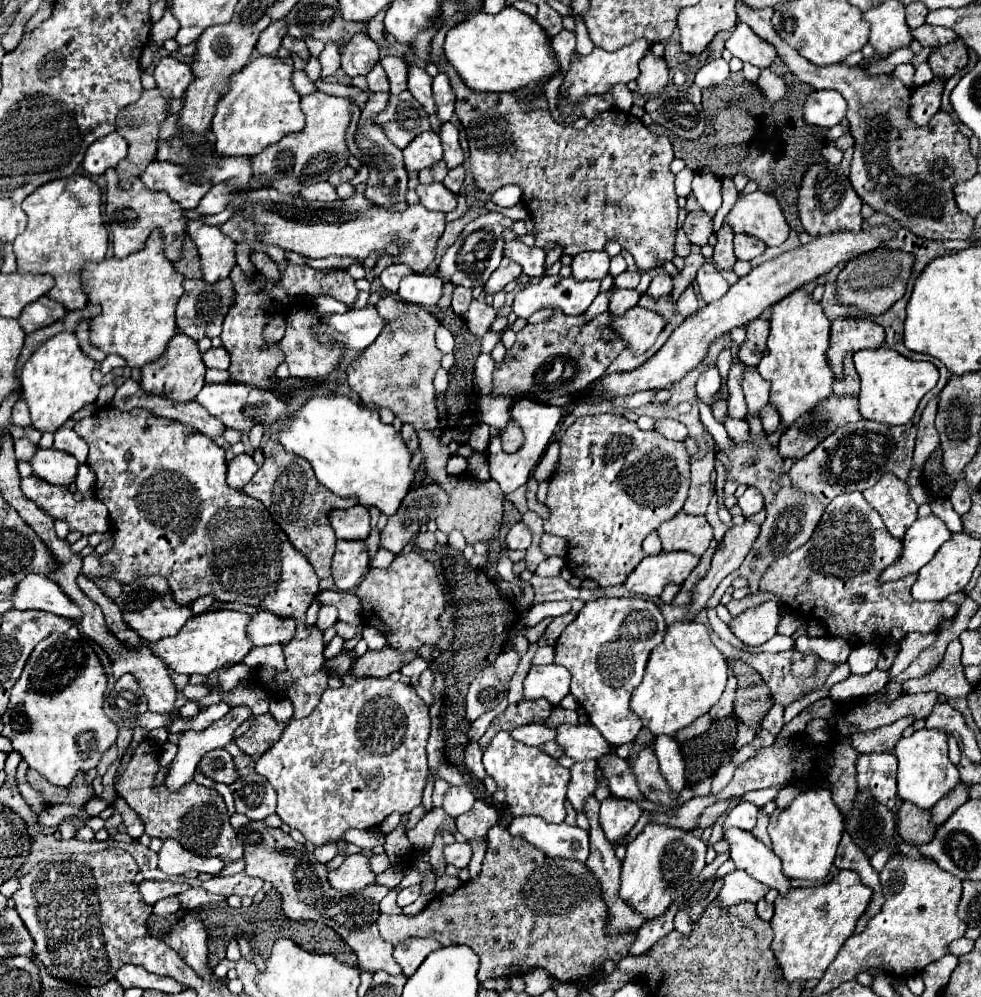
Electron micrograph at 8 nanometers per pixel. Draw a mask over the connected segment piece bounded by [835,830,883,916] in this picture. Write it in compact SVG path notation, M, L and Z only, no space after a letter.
M843 830L843 838L841 838L841 844L839 844L837 856L835 856L835 868L857 872L859 878L861 878L861 884L865 884L865 886L869 886L873 890L871 904L867 906L867 914L875 916L881 910L881 904L883 904L879 874L871 868L869 858L863 856L863 852L859 852L859 848L855 848L855 844L853 844L847 830Z

